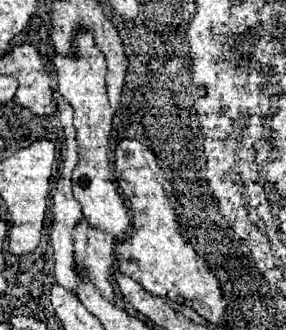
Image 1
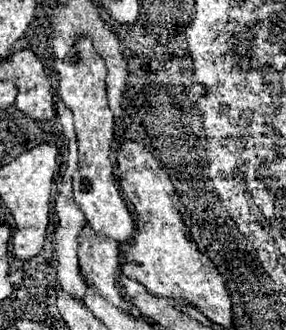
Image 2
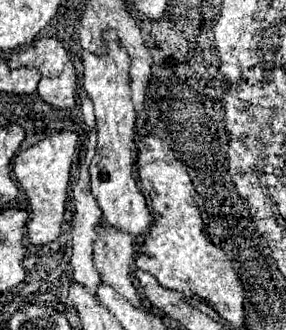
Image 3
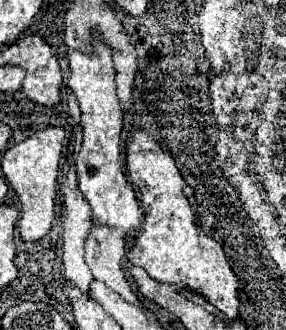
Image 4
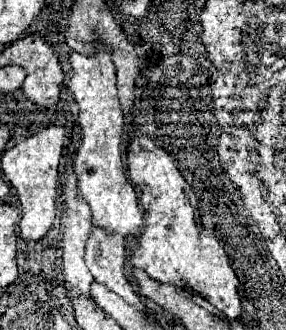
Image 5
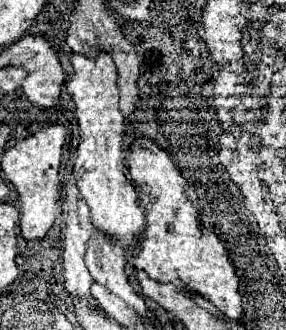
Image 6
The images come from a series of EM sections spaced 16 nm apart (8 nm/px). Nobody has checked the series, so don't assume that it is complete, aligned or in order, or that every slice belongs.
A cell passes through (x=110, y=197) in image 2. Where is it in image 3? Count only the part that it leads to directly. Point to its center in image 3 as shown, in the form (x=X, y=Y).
(x=107, y=81)

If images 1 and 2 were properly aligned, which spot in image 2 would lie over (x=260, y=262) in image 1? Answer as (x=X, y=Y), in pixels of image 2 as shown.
(x=264, y=261)

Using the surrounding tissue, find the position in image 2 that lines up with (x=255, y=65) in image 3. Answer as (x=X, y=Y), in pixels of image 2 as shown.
(x=231, y=67)

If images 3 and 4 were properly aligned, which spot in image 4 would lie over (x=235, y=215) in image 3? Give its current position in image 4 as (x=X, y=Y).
(x=224, y=205)

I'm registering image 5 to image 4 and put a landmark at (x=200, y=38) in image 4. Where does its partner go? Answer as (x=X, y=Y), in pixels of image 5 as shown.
(x=200, y=38)

